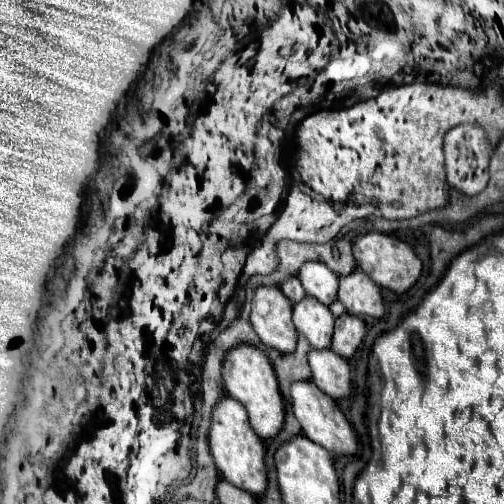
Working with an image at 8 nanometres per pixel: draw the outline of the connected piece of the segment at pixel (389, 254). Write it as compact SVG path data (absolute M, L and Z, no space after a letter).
M368 232L368 234L362 234L354 240L352 244L352 254L356 258L356 264L362 272L366 272L378 286L384 286L384 288L390 288L398 294L406 292L420 276L422 272L422 262L416 258L414 250L398 240L396 236L392 234L382 234L382 232Z

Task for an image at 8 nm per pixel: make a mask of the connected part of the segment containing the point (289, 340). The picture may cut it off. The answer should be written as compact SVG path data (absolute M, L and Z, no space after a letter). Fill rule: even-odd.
M258 286L254 290L250 322L266 346L286 354L296 348L292 302L278 286Z

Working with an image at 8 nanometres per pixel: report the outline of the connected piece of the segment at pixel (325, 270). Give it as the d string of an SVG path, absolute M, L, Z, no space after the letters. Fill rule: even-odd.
M316 260L304 262L296 276L298 276L298 280L302 280L306 294L314 296L322 304L330 306L336 300L338 276L326 264L316 262Z

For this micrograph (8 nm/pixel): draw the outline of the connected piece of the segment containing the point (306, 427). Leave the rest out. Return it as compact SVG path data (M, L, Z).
M310 380L294 382L292 388L290 388L290 394L292 394L294 416L298 418L302 432L310 440L314 440L316 444L324 446L326 450L330 450L334 454L356 454L356 434L354 434L352 426L348 424L346 416L340 412L340 408L336 406L336 402L330 396L326 396Z

